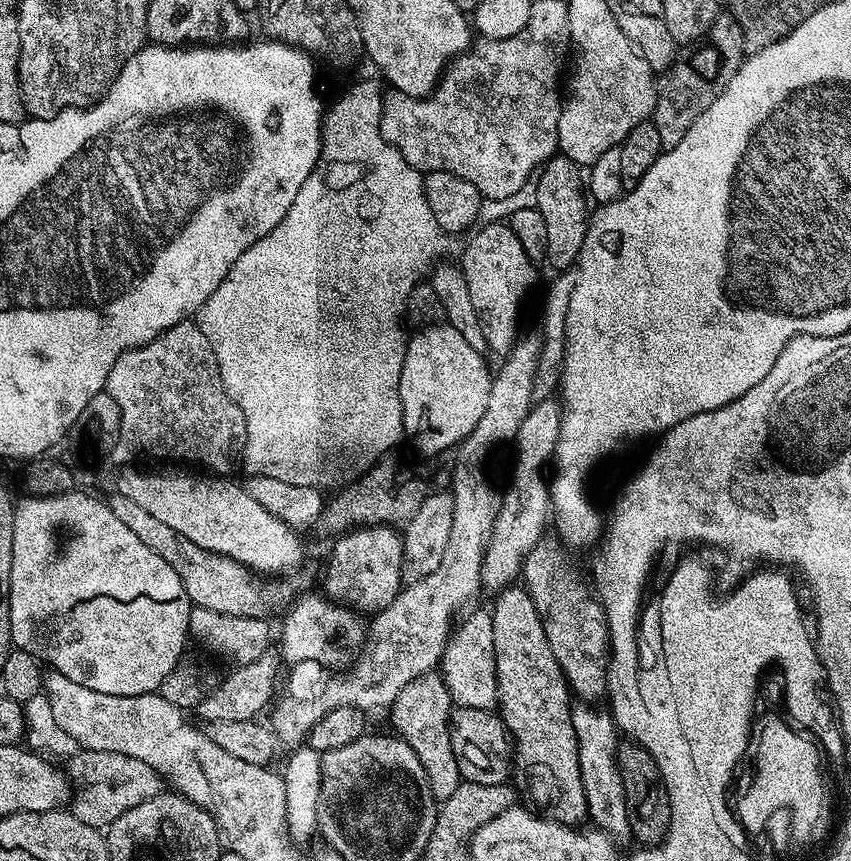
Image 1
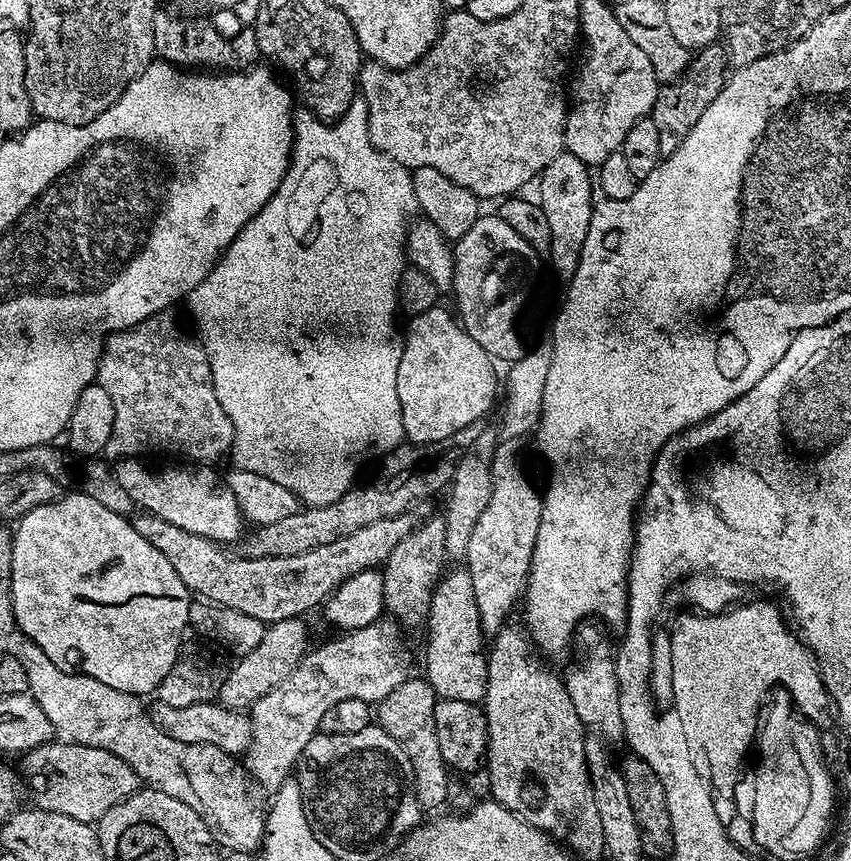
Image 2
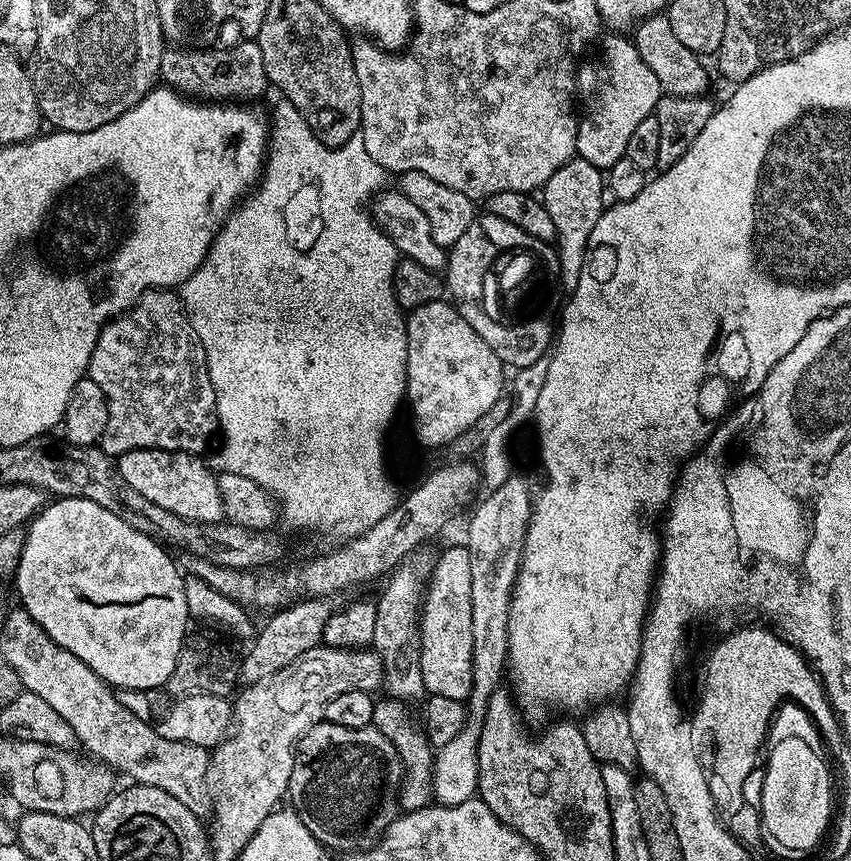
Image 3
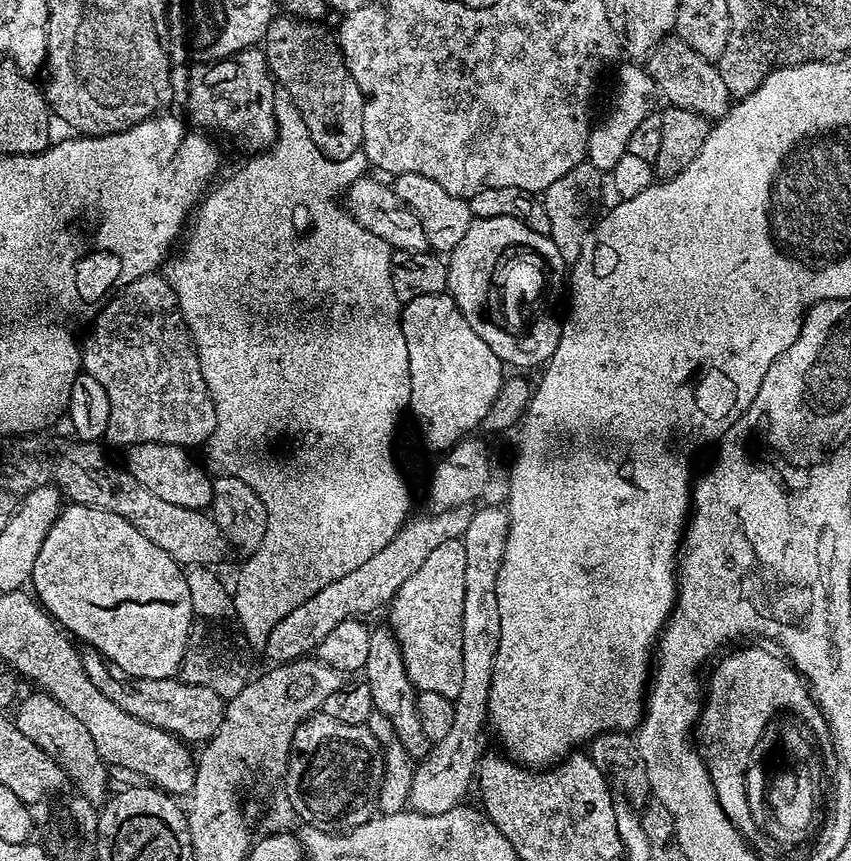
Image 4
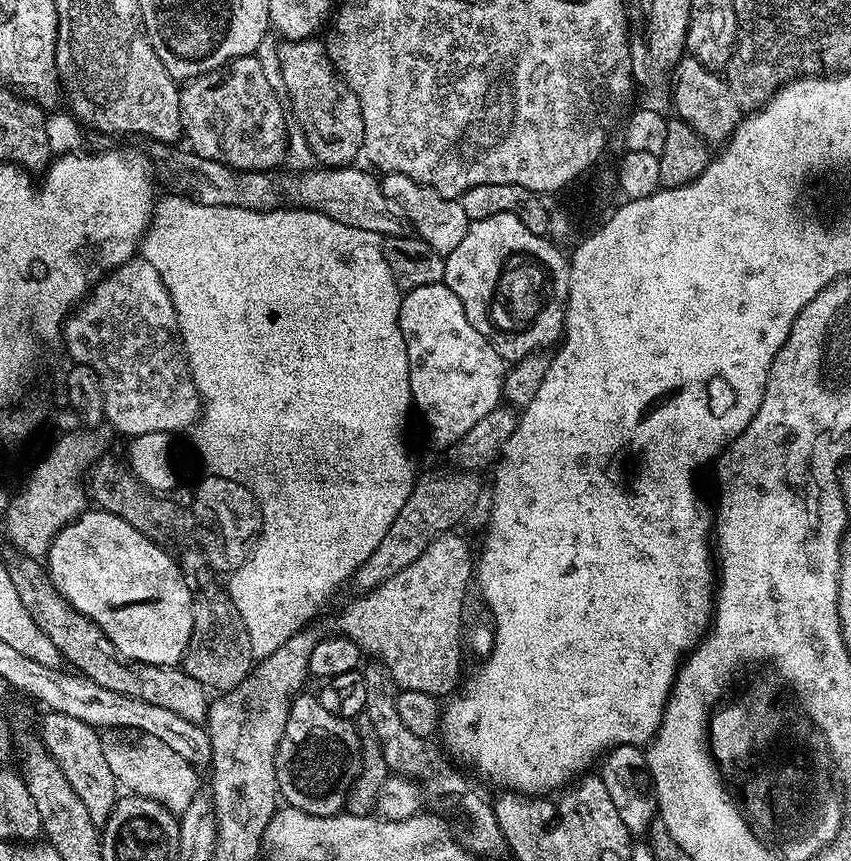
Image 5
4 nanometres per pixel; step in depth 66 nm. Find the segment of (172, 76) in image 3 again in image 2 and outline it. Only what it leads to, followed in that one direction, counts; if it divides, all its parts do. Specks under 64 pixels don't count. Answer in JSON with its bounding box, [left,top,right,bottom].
[154,10,260,70]

